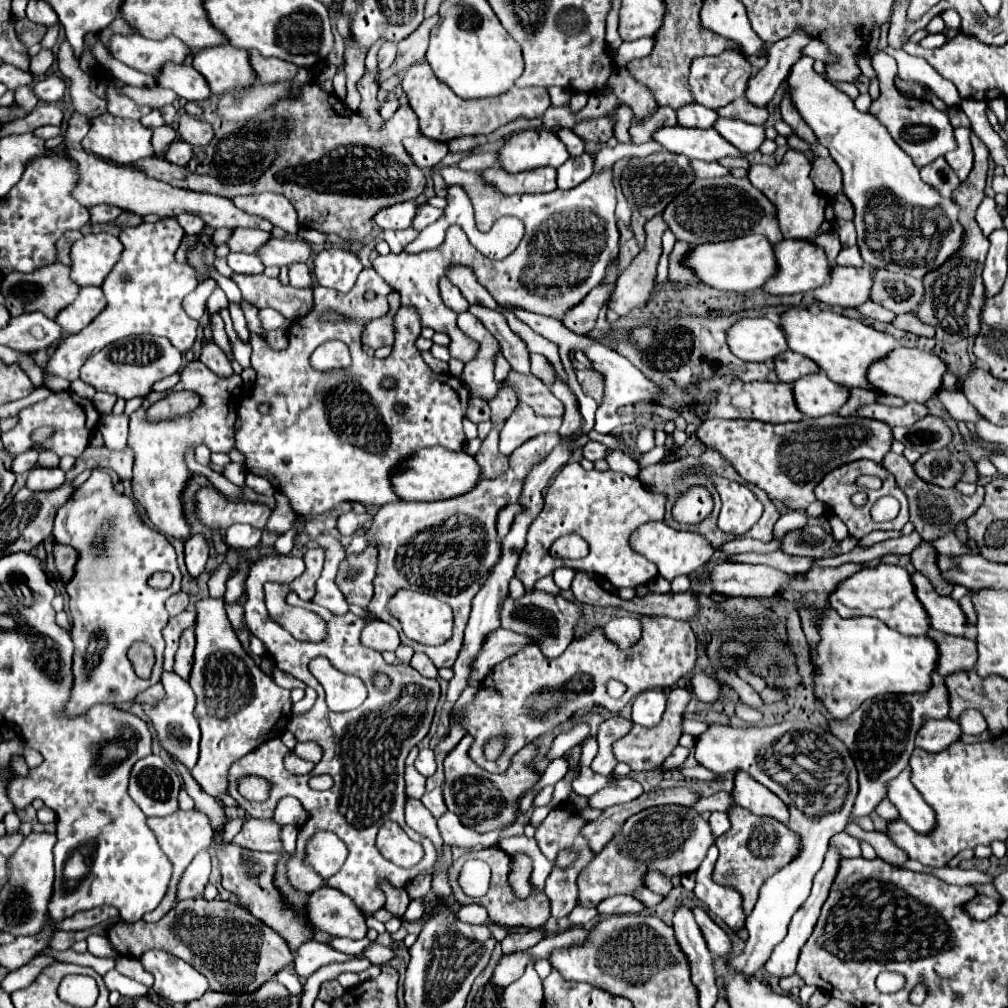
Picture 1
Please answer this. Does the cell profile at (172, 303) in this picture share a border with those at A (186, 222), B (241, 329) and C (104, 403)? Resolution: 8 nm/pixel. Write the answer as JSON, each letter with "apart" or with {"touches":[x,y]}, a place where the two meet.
{"A":{"touches":[180,225]},"B":"apart","C":"apart"}

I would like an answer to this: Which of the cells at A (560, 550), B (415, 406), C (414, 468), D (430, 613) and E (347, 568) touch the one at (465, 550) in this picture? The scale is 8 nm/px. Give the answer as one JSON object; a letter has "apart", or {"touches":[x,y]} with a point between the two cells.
{"A":"apart","B":{"touches":[391,502]},"C":{"touches":[444,499]},"D":{"touches":[435,596]},"E":{"touches":[375,568]}}

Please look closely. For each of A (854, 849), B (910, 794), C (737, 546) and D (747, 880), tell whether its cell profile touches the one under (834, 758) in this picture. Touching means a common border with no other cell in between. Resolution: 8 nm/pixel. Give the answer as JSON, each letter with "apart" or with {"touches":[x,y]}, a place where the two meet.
{"A":{"touches":[834,835]},"B":"apart","C":"apart","D":{"touches":[781,868]}}

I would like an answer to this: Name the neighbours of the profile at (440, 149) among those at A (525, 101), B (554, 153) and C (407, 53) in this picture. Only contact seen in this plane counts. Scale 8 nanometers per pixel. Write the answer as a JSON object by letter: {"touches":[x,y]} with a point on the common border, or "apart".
{"A":{"touches":[434,139]},"B":"apart","C":"apart"}

